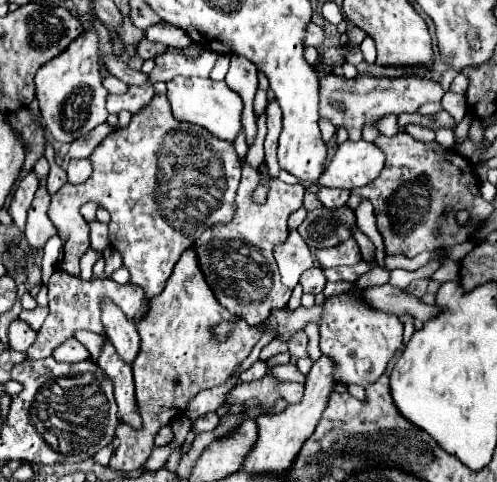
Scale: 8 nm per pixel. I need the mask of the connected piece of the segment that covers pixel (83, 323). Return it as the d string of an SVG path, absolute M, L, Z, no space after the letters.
M56 271L50 279L48 279L48 317L42 325L42 331L38 331L36 337L36 345L32 345L28 349L28 359L44 359L50 357L52 349L58 347L60 343L64 343L66 339L74 337L74 331L78 329L86 329L86 331L94 331L94 333L104 333L102 321L100 321L100 301L102 299L112 299L116 301L116 305L126 313L126 317L130 321L138 321L146 309L148 309L148 301L144 301L144 293L142 289L138 289L136 285L118 285L112 279L90 279L90 281L82 281L80 277L72 277L64 271Z

